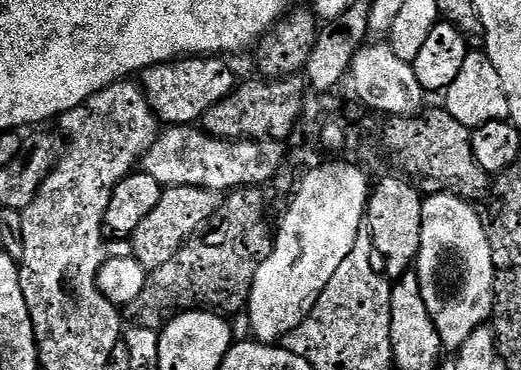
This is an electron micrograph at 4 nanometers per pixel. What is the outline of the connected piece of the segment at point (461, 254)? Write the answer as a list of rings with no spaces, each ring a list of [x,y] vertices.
[[[436,193],[422,204],[420,253],[416,274],[420,293],[436,325],[443,348],[456,353],[481,327],[491,322],[494,307],[494,258],[486,236],[486,223],[469,202],[447,193]]]

